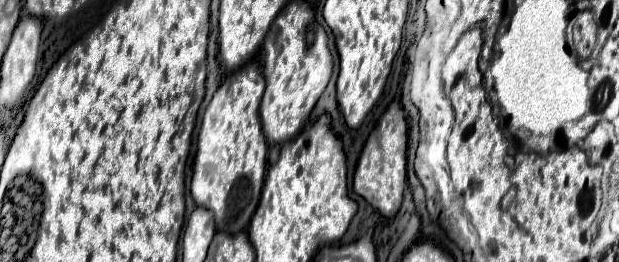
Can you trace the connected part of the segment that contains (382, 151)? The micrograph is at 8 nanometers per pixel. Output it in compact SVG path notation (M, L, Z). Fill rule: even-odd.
M392 102L388 110L382 114L382 118L378 120L372 134L368 136L354 172L354 192L364 196L366 202L374 206L384 218L394 218L404 198L406 140L408 140L408 124L406 124L404 110L398 102Z

